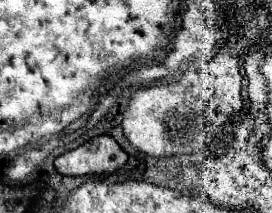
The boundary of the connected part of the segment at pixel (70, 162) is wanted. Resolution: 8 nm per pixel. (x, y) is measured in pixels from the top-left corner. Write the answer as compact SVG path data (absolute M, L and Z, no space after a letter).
M100 134L76 150L70 150L54 160L54 166L64 176L86 176L86 174L110 174L122 168L128 160L128 154L120 144L108 136Z

